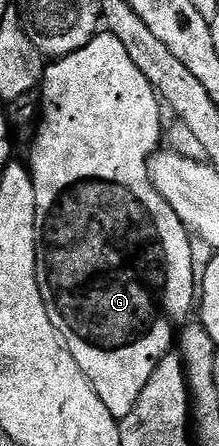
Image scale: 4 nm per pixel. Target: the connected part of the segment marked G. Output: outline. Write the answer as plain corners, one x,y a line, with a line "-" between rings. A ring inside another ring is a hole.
109,32
95,34
88,47
88,54
94,57
95,66
70,66
70,58
51,61
45,67
40,83
42,96
42,122
38,132
32,139
34,147
30,150
28,165
30,175
36,188
36,228
38,229
38,247
36,248
36,280
40,284
40,296
44,300
44,308
48,308
48,316
56,328
56,332
72,352
72,360
80,364
80,372
88,376
96,396
104,400
104,408
112,412
112,416
121,420
132,412
140,392
144,392
144,384
158,367
158,362
171,350
180,327
187,321
190,309
196,306
196,279
194,277
194,261
192,260
192,235
185,224
172,212
168,200
160,196
150,179
150,159
159,153
164,142
164,122
162,126
163,103
152,83
145,78
140,69
136,68
132,59
125,51
120,40

